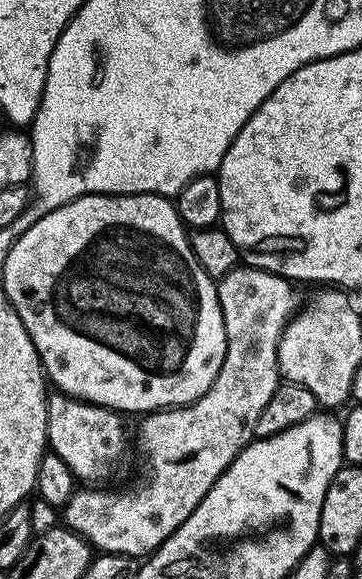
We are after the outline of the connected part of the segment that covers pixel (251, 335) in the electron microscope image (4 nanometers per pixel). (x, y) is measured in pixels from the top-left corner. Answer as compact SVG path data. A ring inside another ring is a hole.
M238 267L216 282L219 307L225 324L225 358L215 383L199 400L176 409L158 409L140 418L141 426L135 429L135 445L141 448L143 465L149 478L130 493L104 493L101 487L81 487L65 502L64 524L89 542L101 553L122 553L138 559L148 558L185 522L187 515L211 491L215 479L254 440L255 423L263 415L263 407L275 395L279 384L277 348L285 326L298 312L294 282L269 273L265 269Z

